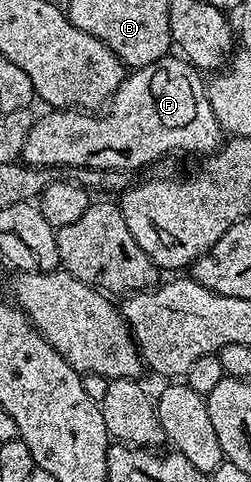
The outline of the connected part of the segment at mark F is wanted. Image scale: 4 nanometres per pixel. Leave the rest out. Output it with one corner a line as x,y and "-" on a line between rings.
176,53
163,55
150,65
129,70
103,113
89,113
84,109
52,109
47,113
49,115
44,115
41,119
39,116
33,122
30,137
26,137
22,159
29,167
93,167
135,173
139,167
144,167
171,151
189,151
192,155
207,157
220,150
226,135
208,100
205,76

